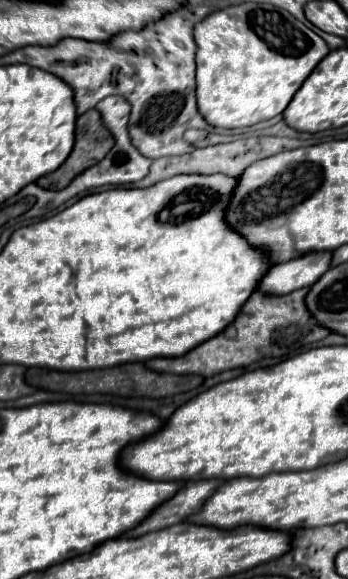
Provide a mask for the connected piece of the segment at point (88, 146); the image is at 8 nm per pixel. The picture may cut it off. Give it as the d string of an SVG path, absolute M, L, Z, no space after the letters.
M89 109L87 113L77 117L75 131L75 147L67 161L59 169L43 175L37 181L43 189L57 191L67 187L79 173L101 161L113 147L113 135L103 125L101 115L95 109Z

